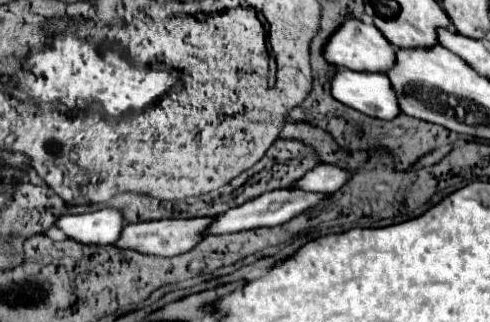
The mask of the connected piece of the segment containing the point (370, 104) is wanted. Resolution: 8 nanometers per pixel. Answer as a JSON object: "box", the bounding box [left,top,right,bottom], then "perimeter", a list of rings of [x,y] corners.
{"box":[330,70,400,120],"perimeter":[[[338,70],[330,82],[330,94],[334,100],[368,116],[392,120],[400,114],[390,80],[382,72]]]}

